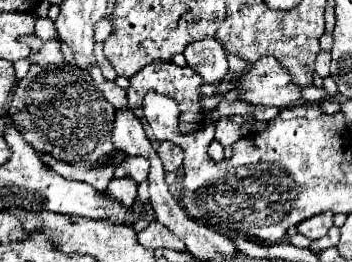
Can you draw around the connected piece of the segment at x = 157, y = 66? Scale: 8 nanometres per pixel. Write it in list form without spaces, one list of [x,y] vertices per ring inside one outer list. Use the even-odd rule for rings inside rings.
[[[149,63],[145,65],[137,75],[133,75],[131,79],[131,85],[127,89],[127,97],[129,97],[129,107],[133,109],[133,113],[143,119],[141,115],[141,103],[143,103],[143,97],[147,91],[157,91],[157,93],[163,93],[171,99],[177,101],[179,109],[181,109],[181,115],[179,115],[179,131],[181,133],[189,133],[189,131],[195,131],[197,127],[203,125],[203,113],[201,113],[201,107],[197,105],[199,103],[199,87],[201,87],[201,79],[197,79],[195,71],[189,69],[189,67],[177,67],[175,63]],[[199,119],[199,123],[197,123]]]

